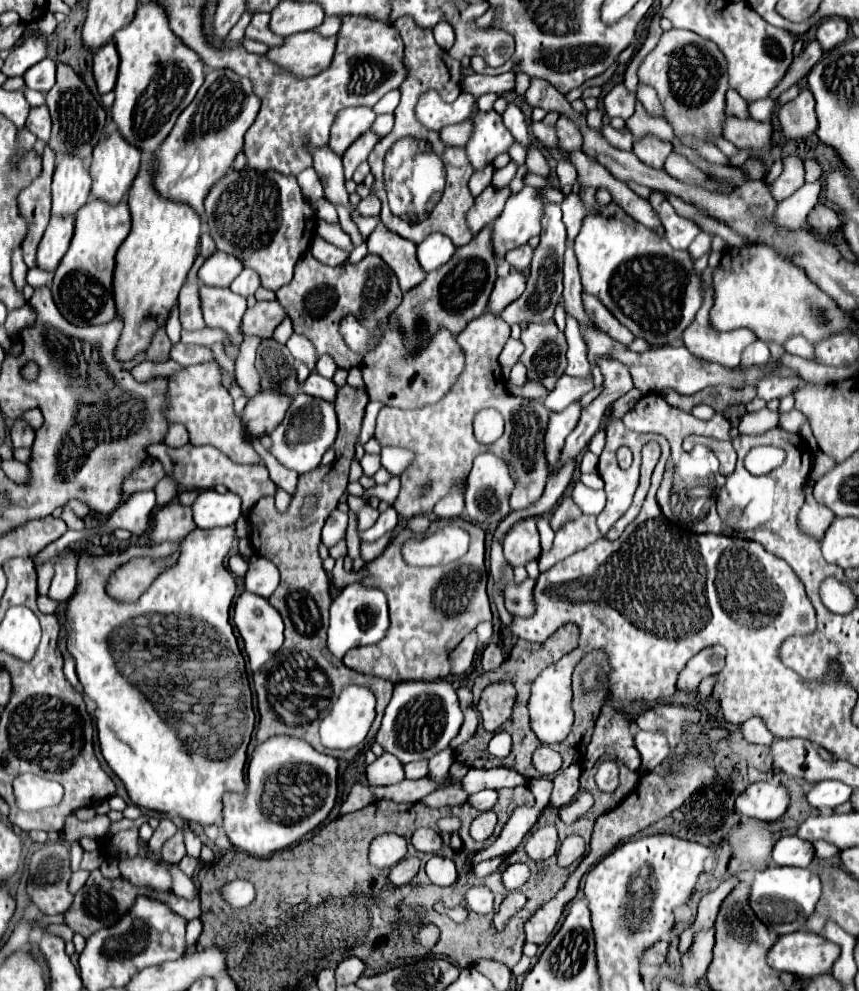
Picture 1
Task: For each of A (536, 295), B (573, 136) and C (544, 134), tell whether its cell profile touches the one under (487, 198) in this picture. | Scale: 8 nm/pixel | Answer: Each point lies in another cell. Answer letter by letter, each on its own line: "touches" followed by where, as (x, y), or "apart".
A: apart
B: apart
C: apart

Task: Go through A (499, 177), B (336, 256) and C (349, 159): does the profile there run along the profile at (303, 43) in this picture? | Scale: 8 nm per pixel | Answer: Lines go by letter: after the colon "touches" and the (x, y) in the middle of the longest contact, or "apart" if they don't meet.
A: apart
B: apart
C: apart

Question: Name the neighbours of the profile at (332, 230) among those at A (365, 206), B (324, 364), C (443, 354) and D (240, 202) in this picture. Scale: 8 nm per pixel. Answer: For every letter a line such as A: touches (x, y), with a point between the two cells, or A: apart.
A: apart
B: apart
C: apart
D: touches (315, 227)

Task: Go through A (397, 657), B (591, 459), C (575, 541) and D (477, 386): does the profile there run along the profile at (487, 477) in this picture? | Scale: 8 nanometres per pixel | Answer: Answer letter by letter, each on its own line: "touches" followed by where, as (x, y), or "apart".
A: touches (473, 521)
B: apart
C: apart
D: touches (508, 467)

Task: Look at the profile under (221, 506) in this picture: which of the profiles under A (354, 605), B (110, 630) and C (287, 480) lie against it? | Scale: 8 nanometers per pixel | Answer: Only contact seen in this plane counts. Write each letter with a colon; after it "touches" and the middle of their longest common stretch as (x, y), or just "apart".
A: apart
B: touches (214, 526)
C: apart

